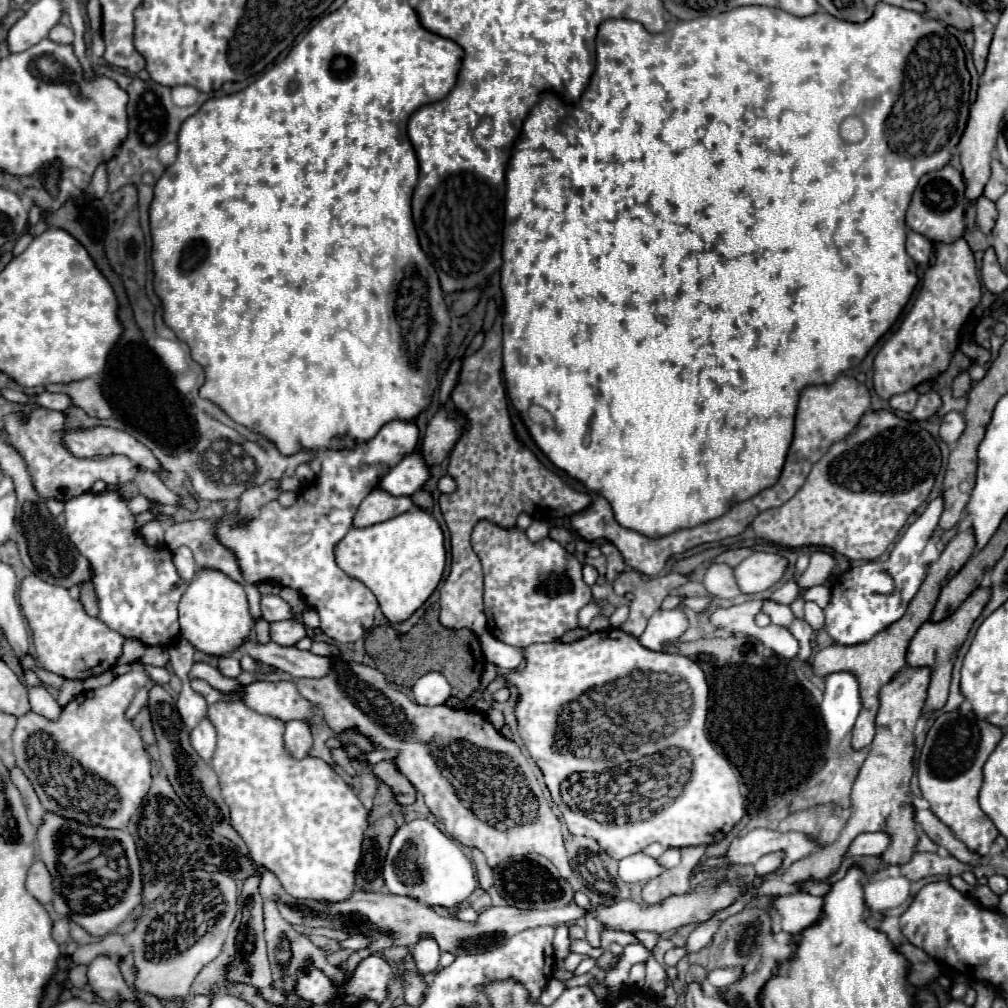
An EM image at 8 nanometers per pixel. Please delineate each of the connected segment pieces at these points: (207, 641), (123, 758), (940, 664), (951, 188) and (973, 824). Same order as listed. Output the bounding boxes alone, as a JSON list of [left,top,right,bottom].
[[178,568,254,656],[12,664,152,826],[906,588,990,714],[906,166,966,244],[918,708,1002,858]]

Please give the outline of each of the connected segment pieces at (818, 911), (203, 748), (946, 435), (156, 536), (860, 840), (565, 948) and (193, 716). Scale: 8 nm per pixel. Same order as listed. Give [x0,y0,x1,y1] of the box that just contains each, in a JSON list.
[[774,892,824,936],[190,718,216,762],[940,412,966,446],[140,520,164,546],[848,832,890,858],[553,926,570,960],[176,682,208,728]]

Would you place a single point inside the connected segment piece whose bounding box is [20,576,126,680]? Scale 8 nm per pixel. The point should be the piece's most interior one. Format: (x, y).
(68, 642)

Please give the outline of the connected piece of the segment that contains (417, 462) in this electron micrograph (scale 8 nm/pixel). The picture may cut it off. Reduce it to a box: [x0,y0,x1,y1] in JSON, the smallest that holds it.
[380,450,430,496]

